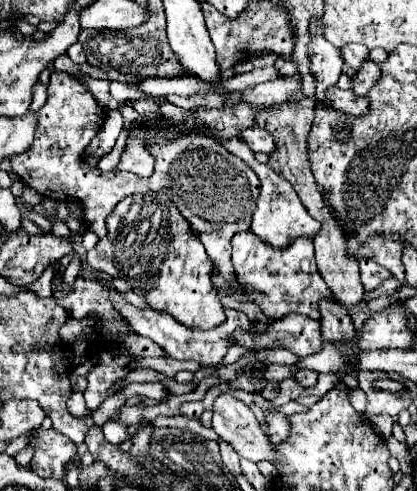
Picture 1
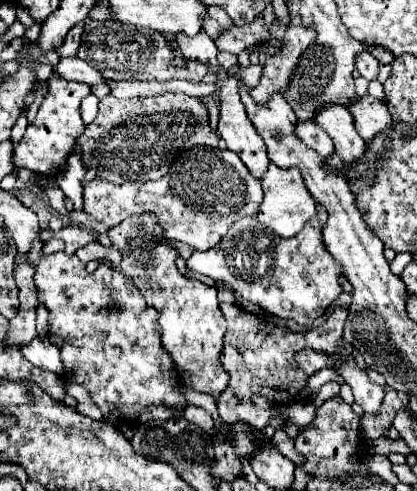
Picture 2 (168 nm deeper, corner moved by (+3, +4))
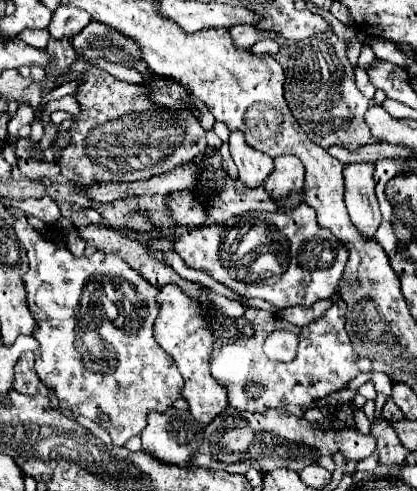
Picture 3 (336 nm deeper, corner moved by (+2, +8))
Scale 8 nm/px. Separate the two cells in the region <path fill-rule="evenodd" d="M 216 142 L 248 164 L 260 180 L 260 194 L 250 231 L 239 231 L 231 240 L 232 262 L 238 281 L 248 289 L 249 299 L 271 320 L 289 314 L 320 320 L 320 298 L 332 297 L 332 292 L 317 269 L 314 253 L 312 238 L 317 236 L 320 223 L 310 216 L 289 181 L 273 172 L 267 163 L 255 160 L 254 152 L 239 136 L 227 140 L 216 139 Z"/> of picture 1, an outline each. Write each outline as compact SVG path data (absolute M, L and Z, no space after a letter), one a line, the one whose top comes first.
M239 136L228 138L227 140L216 139L216 142L222 144L230 154L241 158L245 164L248 164L255 171L255 175L259 177L260 194L257 197L256 209L254 209L250 227L250 231L253 232L254 236L258 236L262 243L274 249L287 248L296 239L312 239L317 236L320 223L310 216L309 211L305 209L289 181L273 172L272 168L267 166L267 163L262 164L255 160L254 152L250 150L245 142L239 139Z
M239 231L231 243L236 277L263 314L271 320L289 314L320 320L318 302L320 298L332 297L332 292L317 269L312 239L296 239L287 248L274 249L262 243L252 231Z

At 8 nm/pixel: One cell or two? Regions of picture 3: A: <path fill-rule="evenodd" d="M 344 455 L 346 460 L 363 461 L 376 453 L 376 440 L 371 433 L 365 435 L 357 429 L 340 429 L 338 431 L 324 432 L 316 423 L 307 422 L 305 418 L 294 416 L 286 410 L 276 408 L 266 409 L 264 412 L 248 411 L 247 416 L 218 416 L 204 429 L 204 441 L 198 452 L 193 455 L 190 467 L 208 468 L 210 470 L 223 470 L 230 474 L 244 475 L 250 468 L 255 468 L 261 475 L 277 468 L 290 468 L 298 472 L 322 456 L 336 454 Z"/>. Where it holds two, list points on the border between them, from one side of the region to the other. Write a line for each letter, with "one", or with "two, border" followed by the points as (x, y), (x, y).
A: one

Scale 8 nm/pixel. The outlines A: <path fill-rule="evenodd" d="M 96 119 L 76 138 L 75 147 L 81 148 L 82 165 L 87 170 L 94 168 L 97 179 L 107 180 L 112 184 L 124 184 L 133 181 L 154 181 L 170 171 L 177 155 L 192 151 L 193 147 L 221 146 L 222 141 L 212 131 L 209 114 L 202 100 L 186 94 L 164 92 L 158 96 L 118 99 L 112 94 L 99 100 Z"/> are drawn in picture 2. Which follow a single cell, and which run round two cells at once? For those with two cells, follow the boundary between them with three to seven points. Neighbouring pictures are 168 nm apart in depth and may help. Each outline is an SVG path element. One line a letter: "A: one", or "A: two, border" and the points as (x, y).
A: one

